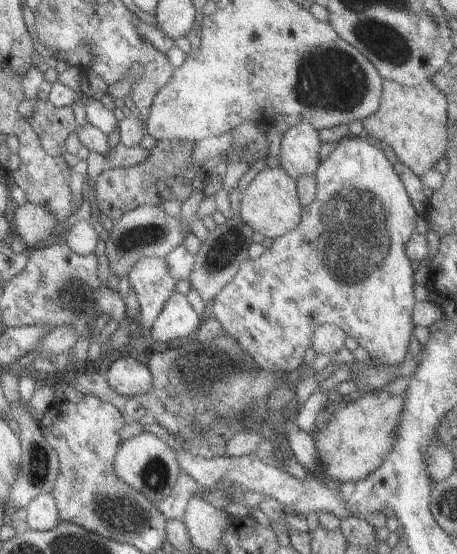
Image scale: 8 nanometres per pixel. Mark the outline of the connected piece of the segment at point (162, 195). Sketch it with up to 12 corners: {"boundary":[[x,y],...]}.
{"boundary":[[159,139],[143,162],[94,179],[101,214],[184,203],[195,144]]}

